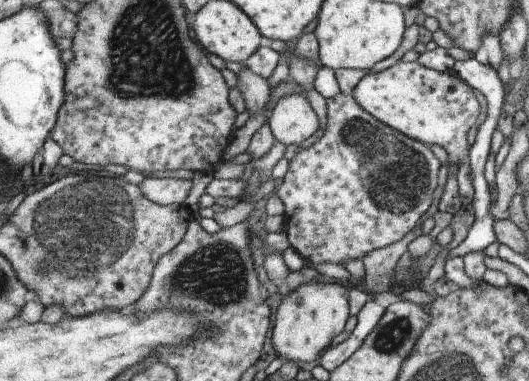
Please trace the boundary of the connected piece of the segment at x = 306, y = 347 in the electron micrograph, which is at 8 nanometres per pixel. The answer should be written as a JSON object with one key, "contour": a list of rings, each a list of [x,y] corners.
{"contour":[[[310,282],[299,284],[288,296],[282,298],[276,309],[275,322],[271,328],[271,348],[280,360],[289,362],[313,362],[331,338],[335,338],[348,317],[347,292],[343,286],[332,282]]]}

